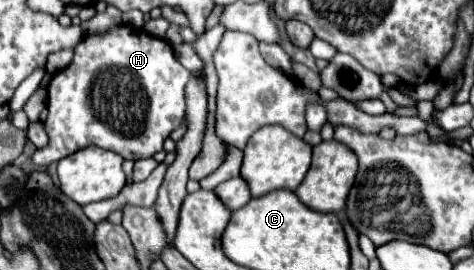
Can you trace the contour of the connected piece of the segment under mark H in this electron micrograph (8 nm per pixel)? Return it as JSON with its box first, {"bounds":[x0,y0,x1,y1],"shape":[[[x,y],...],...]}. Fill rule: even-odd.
{"bounds":[34,25,190,167],"shape":[[[118,25],[102,35],[84,37],[74,49],[72,63],[56,73],[48,85],[48,117],[44,121],[48,145],[36,149],[34,163],[46,167],[88,145],[116,151],[132,161],[152,157],[160,151],[164,139],[184,121],[184,87],[188,77],[190,71],[180,65],[172,45],[144,29]]]}

